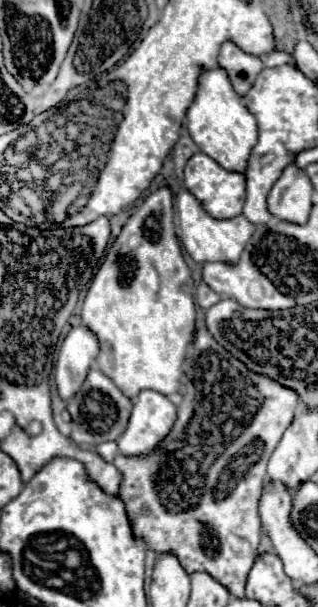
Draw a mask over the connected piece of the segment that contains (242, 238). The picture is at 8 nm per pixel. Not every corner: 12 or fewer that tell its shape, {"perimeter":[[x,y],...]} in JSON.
{"perimeter":[[177,193],[181,243],[197,263],[237,261],[255,225],[211,217]]}

